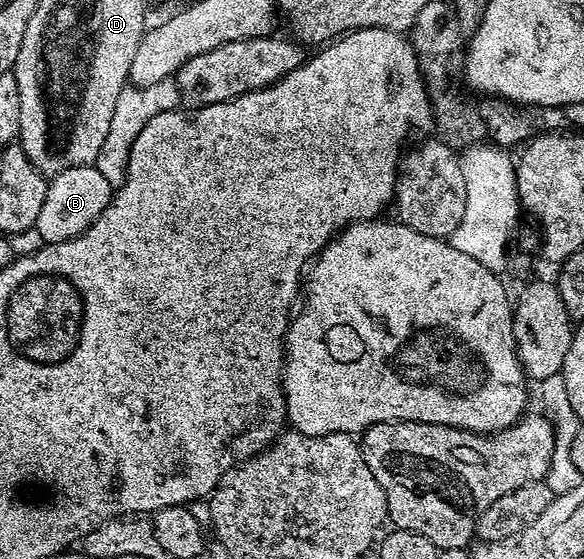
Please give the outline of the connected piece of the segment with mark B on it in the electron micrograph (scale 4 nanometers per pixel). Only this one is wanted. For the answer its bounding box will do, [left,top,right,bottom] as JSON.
[37,164,112,244]

